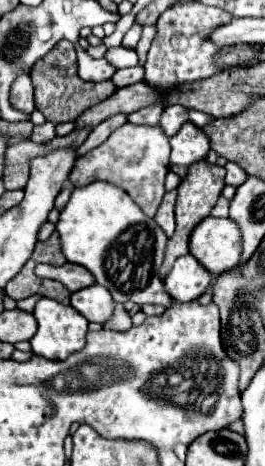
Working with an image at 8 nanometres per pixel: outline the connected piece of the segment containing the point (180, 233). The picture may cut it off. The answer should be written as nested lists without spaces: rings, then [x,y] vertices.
[[[197,162],[197,164],[189,166],[189,174],[183,178],[183,182],[177,188],[177,192],[179,192],[177,206],[175,206],[175,222],[177,222],[177,228],[175,228],[175,234],[171,236],[171,240],[167,244],[167,250],[165,250],[165,262],[163,262],[161,272],[159,272],[161,280],[165,280],[165,274],[173,268],[173,262],[179,256],[183,256],[183,254],[189,252],[189,234],[193,232],[193,228],[203,218],[207,218],[211,214],[211,208],[215,206],[215,202],[217,202],[217,198],[219,198],[223,186],[225,186],[223,178],[225,178],[225,168],[223,166],[217,166],[217,164],[211,166],[207,162]]]

